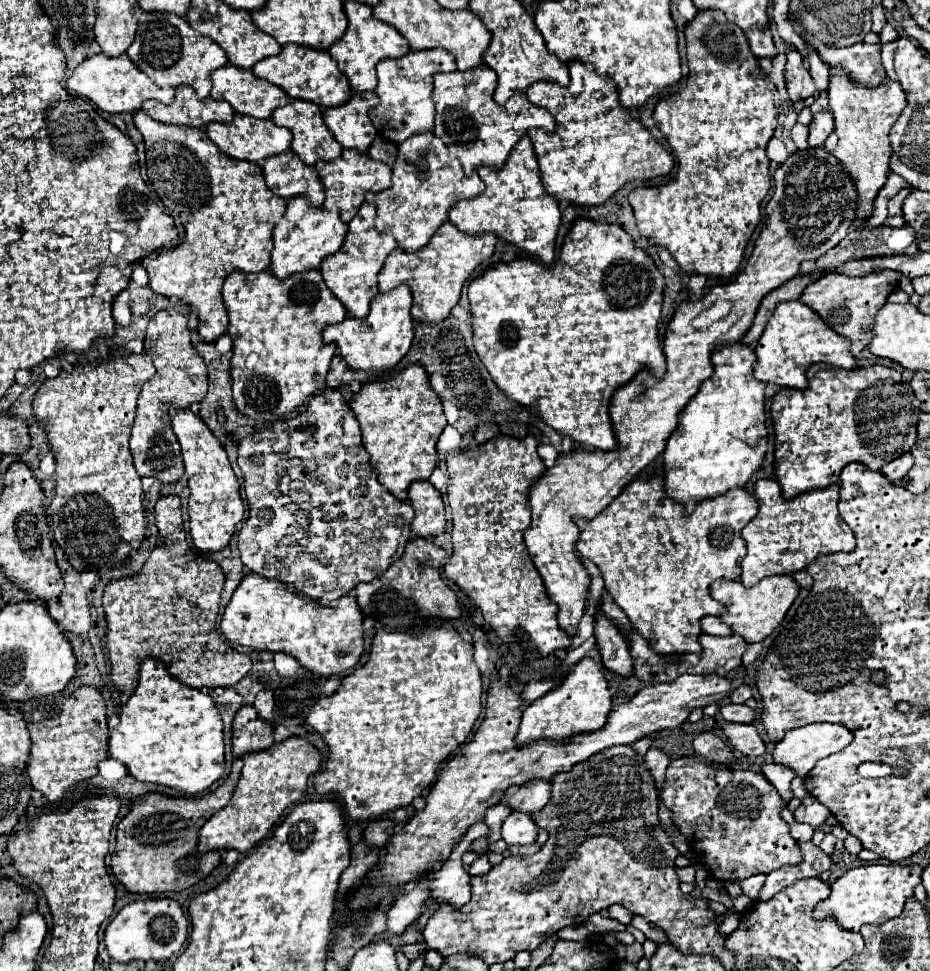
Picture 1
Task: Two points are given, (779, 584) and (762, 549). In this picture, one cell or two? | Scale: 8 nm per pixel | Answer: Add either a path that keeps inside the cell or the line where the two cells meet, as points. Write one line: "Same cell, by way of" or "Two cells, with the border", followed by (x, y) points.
Two cells, with the border (739, 580), (746, 587), (753, 587), (766, 577), (783, 574), (788, 574), (792, 576)

